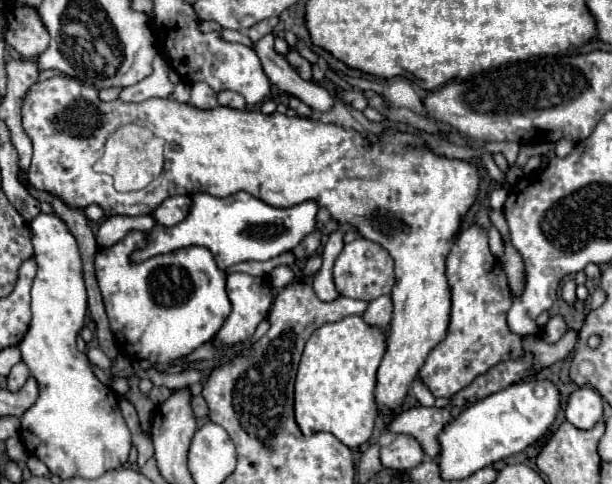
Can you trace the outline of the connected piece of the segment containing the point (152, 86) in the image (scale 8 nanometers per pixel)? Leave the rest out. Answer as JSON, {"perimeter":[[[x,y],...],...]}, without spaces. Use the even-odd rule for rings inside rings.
{"perimeter":[[[157,55],[155,57],[155,67],[153,67],[153,73],[143,79],[141,83],[137,85],[131,85],[131,87],[125,87],[119,95],[121,101],[145,101],[149,97],[169,97],[173,93],[173,83],[169,81],[167,77],[167,71],[169,71],[169,65],[167,65],[167,59],[163,55]]]}

